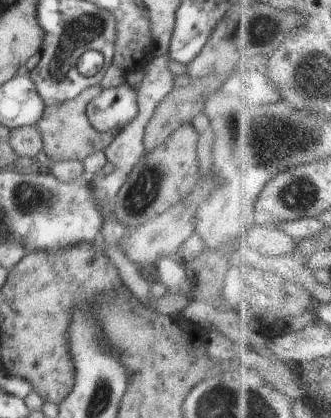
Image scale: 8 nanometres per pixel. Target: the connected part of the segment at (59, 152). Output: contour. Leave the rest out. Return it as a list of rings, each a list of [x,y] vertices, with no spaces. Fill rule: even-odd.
[[[100,84],[93,85],[81,91],[75,99],[55,106],[46,106],[43,117],[36,123],[44,143],[42,153],[45,153],[56,162],[62,161],[64,164],[67,164],[76,159],[82,161],[93,152],[104,151],[107,145],[109,145],[109,141],[105,141],[107,137],[103,133],[95,131],[96,129],[91,125],[87,113],[85,113],[89,101],[93,101],[102,90]]]

